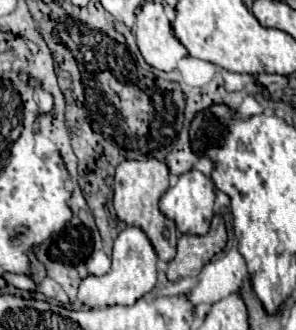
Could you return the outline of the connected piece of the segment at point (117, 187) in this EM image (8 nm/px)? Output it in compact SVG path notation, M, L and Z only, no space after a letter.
M156 158L124 160L114 174L114 208L116 208L118 220L124 224L142 228L150 236L150 242L154 244L158 258L164 262L174 258L176 240L178 240L176 222L166 218L158 208L158 200L168 190L168 184L170 184L170 170L164 160L156 160Z

